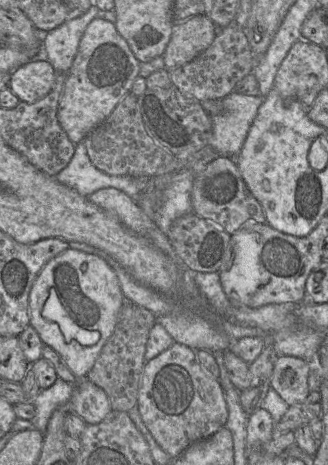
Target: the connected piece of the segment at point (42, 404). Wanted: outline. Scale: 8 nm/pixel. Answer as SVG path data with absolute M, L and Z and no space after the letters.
M58 377L49 388L41 389L32 399L36 413L29 420L29 429L37 429L44 433L53 411L57 408L66 408L75 385Z

